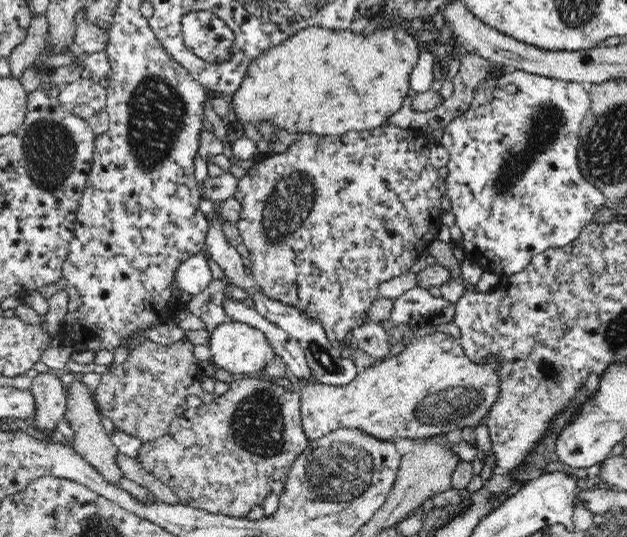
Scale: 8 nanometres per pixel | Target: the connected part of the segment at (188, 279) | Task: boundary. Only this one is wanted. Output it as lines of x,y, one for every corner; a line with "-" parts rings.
199,252
178,267
176,274
178,295
181,293
199,295
214,281
210,266
208,266
209,260
210,257
206,253

